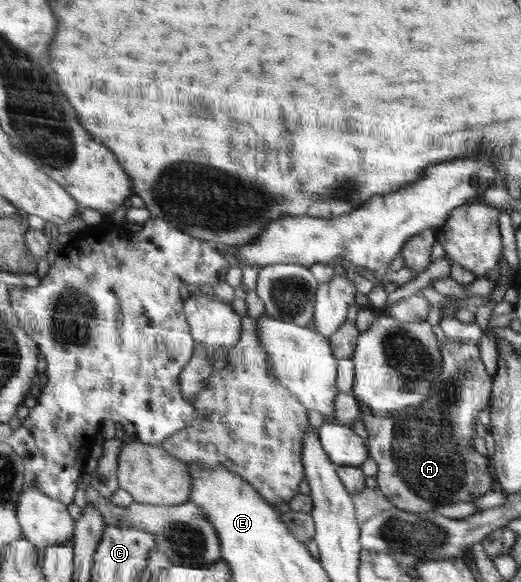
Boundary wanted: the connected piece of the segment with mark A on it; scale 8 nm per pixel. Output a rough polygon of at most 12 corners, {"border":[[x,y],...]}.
{"border":[[475,342],[441,349],[419,406],[360,401],[377,484],[433,512],[496,489],[473,448],[493,378]]}

